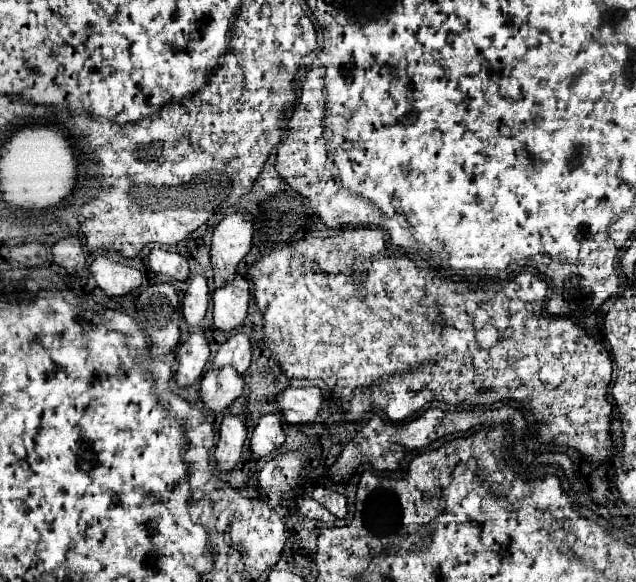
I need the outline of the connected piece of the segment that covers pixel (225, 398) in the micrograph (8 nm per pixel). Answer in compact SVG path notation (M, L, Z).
M223 367L223 369L211 369L205 373L201 379L201 401L203 405L213 411L221 413L231 403L241 395L243 391L243 379L233 371L233 367Z

